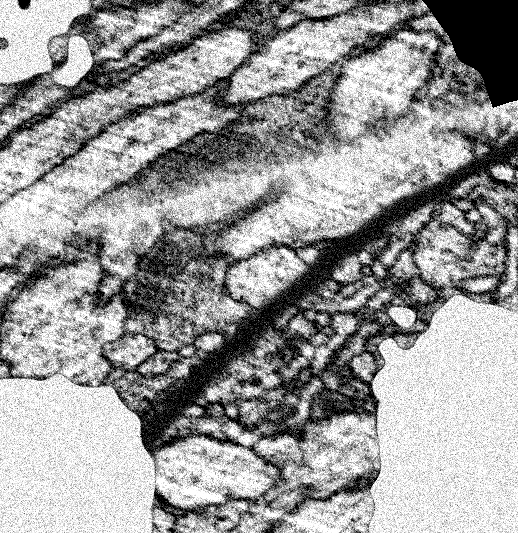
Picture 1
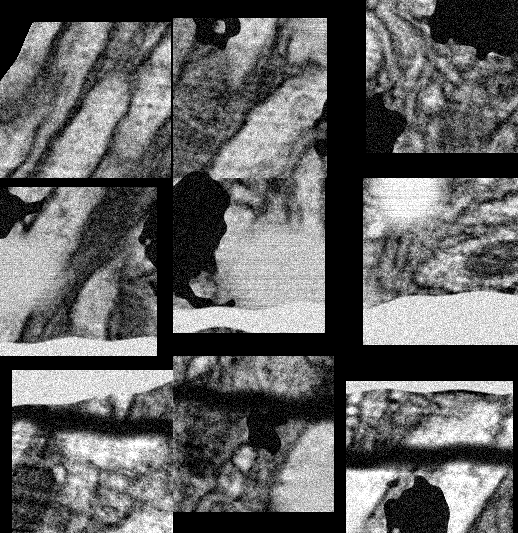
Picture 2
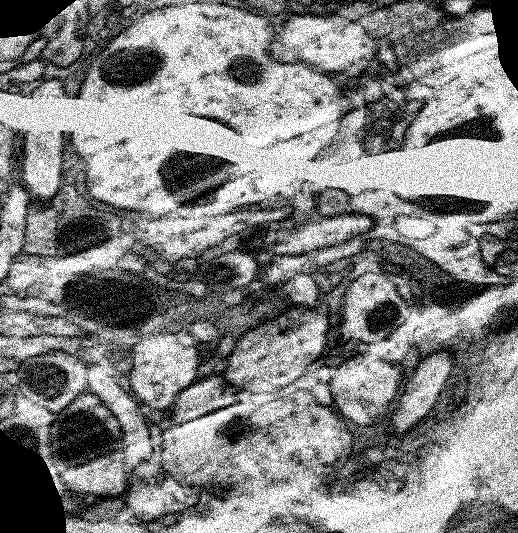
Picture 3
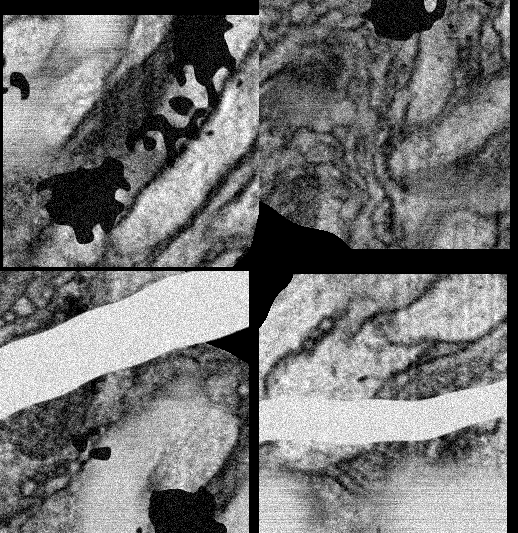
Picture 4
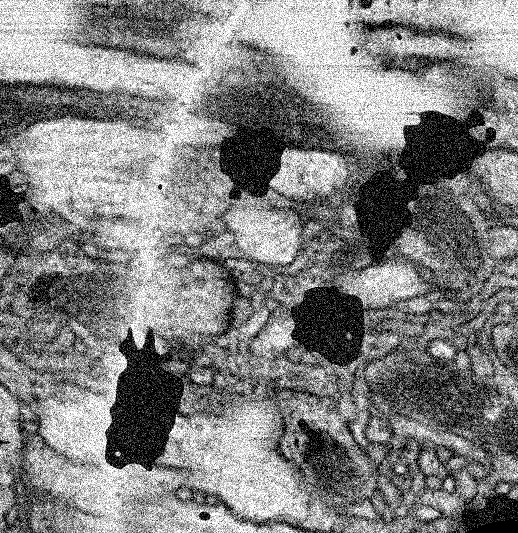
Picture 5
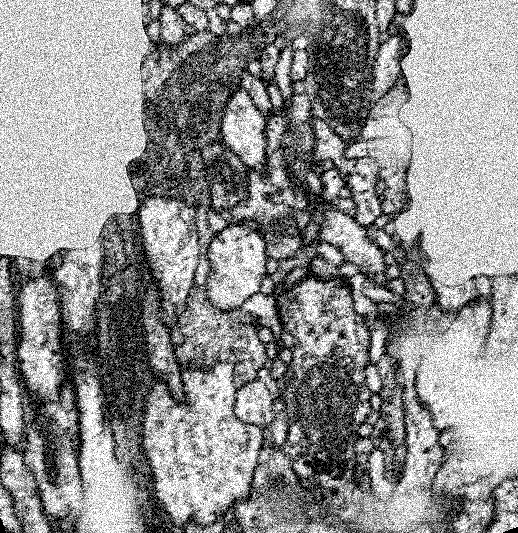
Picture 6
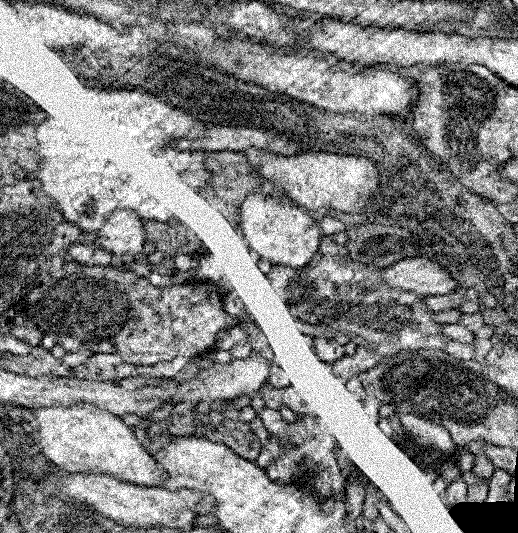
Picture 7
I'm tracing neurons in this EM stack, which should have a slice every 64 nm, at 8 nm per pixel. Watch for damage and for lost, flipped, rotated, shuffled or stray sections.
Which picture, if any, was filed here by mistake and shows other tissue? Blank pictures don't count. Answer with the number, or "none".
3

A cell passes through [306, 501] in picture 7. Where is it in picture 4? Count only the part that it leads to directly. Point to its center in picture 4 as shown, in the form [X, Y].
[351, 370]

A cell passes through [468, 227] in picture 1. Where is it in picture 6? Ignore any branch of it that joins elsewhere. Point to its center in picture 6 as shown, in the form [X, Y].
[300, 65]

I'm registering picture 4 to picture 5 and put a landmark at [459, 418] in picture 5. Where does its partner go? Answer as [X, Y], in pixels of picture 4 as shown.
[275, 94]

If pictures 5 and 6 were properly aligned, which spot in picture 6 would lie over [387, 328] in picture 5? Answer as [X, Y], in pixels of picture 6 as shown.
[294, 125]

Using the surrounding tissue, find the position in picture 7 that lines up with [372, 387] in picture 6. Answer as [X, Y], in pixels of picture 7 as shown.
[90, 359]

